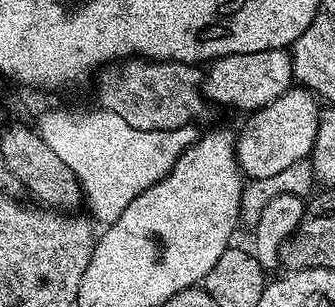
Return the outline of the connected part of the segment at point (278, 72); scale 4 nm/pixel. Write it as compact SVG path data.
M285 49L265 50L247 54L229 54L223 58L213 59L205 67L200 89L211 103L219 102L222 106L235 106L238 110L253 112L262 106L272 104L272 100L276 100L284 91L291 89L294 81L294 69L289 53Z

